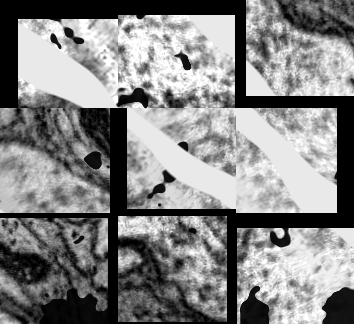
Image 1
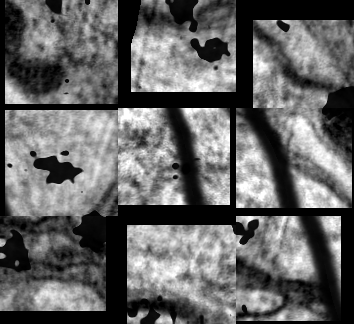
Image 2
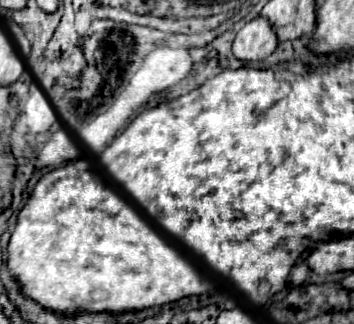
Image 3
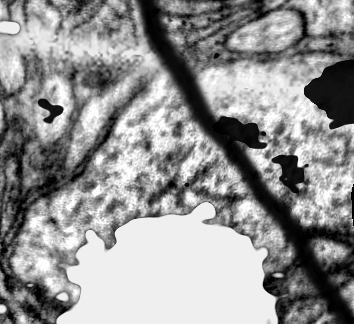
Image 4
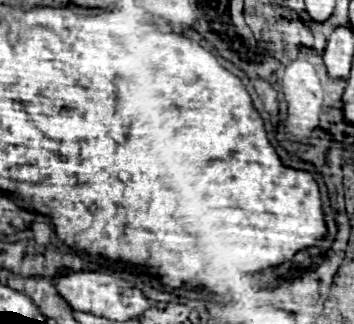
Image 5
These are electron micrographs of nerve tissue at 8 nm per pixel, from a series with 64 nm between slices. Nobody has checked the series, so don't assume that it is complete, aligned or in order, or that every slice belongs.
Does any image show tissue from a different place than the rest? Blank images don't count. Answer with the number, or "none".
none

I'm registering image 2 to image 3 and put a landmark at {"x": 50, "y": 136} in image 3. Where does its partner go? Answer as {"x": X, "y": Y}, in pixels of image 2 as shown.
{"x": 324, "y": 48}

